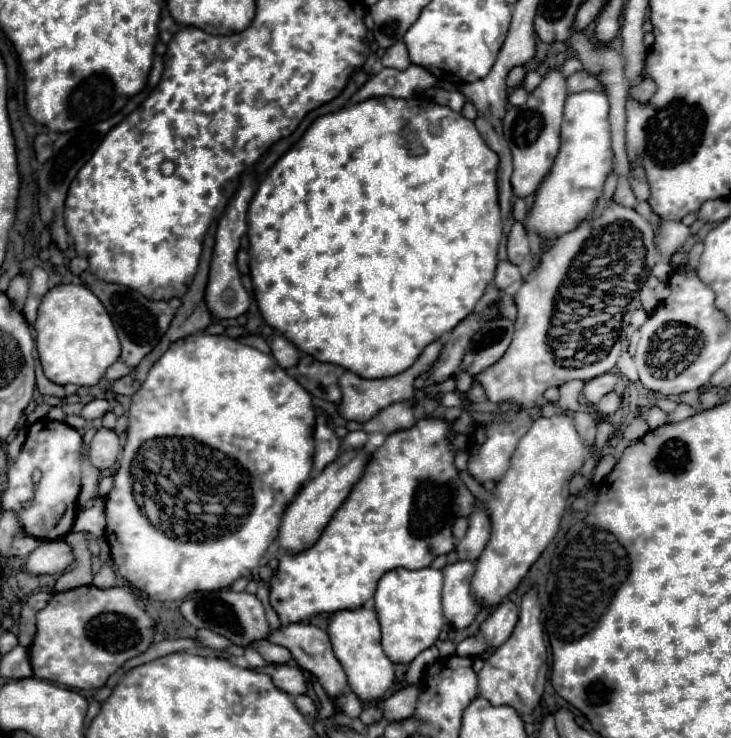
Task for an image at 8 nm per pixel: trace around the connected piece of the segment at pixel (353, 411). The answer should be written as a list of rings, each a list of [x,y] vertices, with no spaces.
[[[440,340],[432,342],[430,346],[424,348],[424,352],[420,354],[420,358],[404,372],[396,374],[396,376],[388,376],[388,378],[376,378],[376,380],[368,380],[368,378],[360,378],[354,372],[344,372],[340,378],[340,388],[342,388],[342,404],[338,408],[338,414],[346,420],[356,420],[356,422],[366,422],[370,420],[378,410],[394,404],[394,402],[402,402],[402,400],[414,400],[414,378],[418,378],[420,374],[428,372],[432,368],[432,364],[438,360],[440,352],[442,352],[444,344]]]

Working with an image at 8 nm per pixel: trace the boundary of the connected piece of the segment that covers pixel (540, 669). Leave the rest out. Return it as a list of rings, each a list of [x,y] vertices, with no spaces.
[[[530,588],[520,602],[518,624],[512,636],[484,660],[484,668],[478,674],[478,692],[488,696],[492,704],[512,704],[520,714],[530,714],[544,692],[548,672],[548,652],[544,644],[542,624],[540,624],[540,604],[536,588]]]

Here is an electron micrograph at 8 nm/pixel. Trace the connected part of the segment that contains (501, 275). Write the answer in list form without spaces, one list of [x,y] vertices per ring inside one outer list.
[[[508,260],[498,264],[498,268],[496,268],[496,278],[494,278],[494,286],[496,286],[498,290],[506,290],[506,288],[510,288],[512,284],[516,284],[516,282],[520,282],[520,280],[522,280],[522,274],[520,274],[518,266],[510,264]]]

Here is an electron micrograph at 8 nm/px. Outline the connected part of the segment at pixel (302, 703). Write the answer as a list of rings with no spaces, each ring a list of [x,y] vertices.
[[[298,696],[298,698],[294,698],[294,702],[296,702],[296,708],[298,708],[304,716],[308,716],[308,714],[310,714],[310,718],[316,716],[316,706],[314,706],[314,702],[312,702],[308,696]]]

